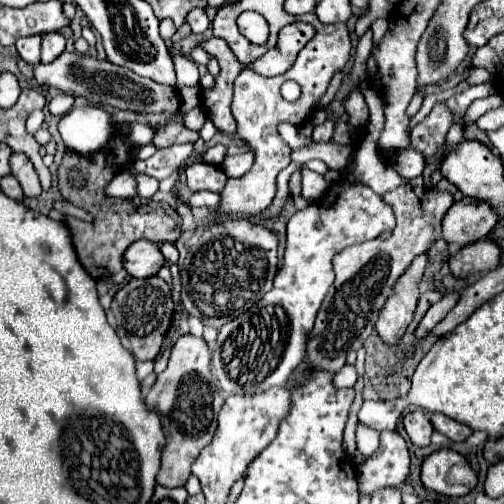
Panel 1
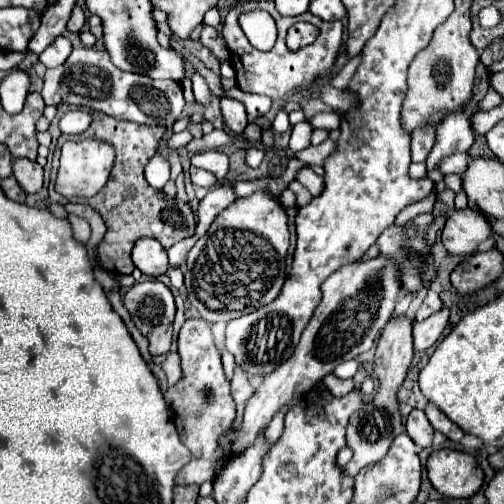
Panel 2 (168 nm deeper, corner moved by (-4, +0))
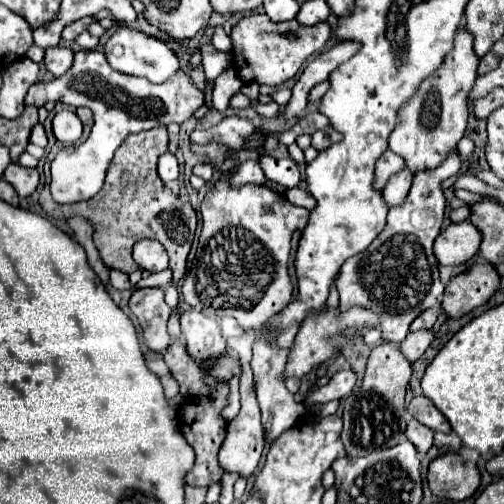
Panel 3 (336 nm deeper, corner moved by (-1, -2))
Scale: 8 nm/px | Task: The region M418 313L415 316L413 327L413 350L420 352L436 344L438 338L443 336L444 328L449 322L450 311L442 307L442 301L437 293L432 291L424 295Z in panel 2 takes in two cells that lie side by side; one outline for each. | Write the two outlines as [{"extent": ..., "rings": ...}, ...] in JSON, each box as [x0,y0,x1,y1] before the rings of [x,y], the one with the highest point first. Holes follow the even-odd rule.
[{"extent":[415,291,442,322],"rings":[[[432,291],[428,292],[428,295],[424,295],[426,299],[423,298],[424,303],[422,303],[418,313],[415,316],[415,322],[422,322],[430,317],[433,313],[437,313],[440,308],[442,308],[442,301],[440,301],[440,297],[438,297],[437,293]]]},{"extent":[413,307,450,352],"rings":[[[442,307],[422,322],[414,322],[413,350],[420,352],[436,344],[438,338],[443,336],[444,328],[449,322],[450,311]]]}]

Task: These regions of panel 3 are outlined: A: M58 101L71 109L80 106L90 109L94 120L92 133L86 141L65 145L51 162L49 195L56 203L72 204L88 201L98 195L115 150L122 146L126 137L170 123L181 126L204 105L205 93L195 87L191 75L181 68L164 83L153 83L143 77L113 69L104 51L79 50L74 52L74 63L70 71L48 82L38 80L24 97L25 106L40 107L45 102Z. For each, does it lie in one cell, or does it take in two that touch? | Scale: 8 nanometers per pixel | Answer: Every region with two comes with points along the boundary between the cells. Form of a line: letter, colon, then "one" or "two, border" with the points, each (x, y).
A: one

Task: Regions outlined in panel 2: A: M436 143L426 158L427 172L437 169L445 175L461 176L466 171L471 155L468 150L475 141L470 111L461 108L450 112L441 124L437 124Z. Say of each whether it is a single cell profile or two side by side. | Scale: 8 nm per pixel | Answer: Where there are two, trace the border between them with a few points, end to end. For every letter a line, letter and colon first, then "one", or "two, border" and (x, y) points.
A: two, border (466, 152), (455, 150), (444, 156), (437, 163), (437, 168)

